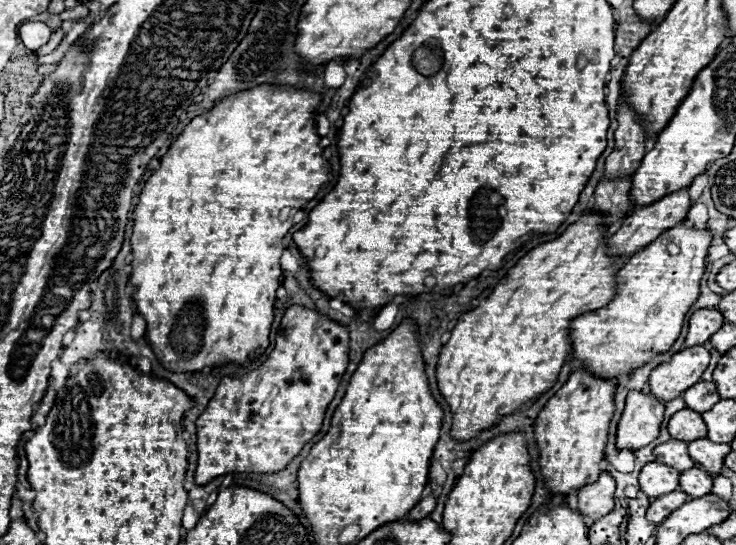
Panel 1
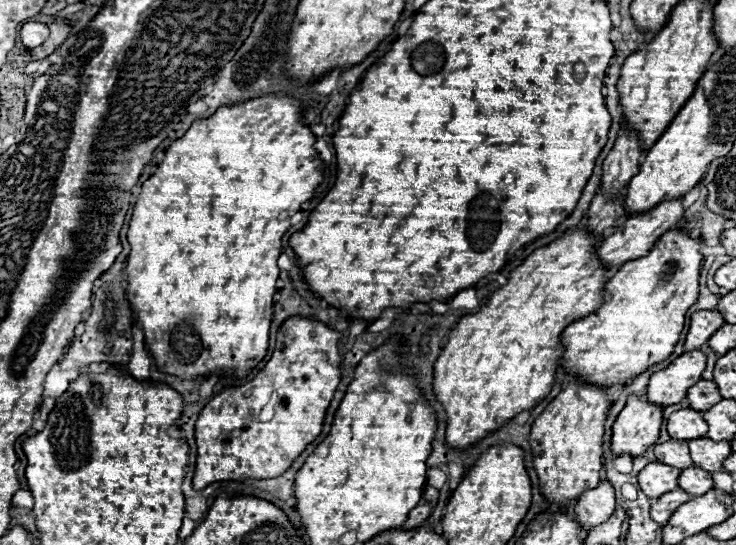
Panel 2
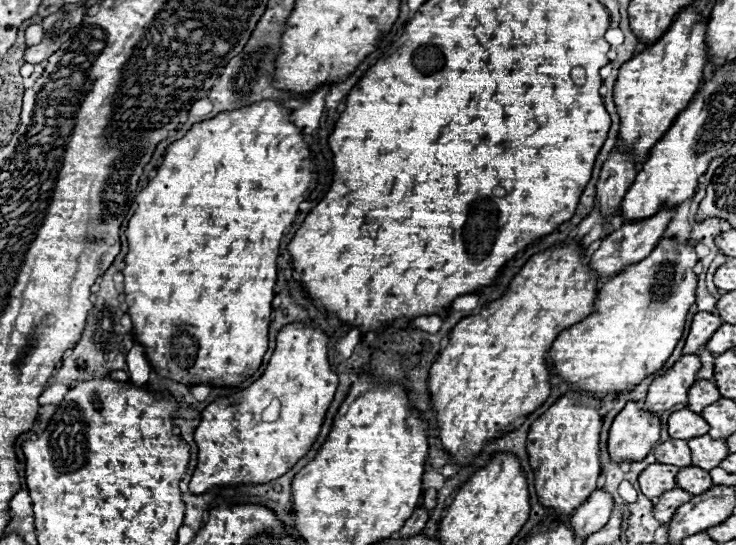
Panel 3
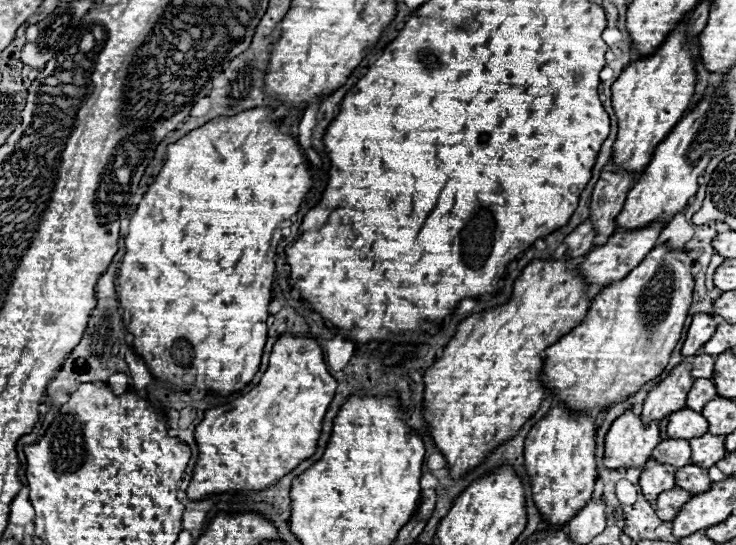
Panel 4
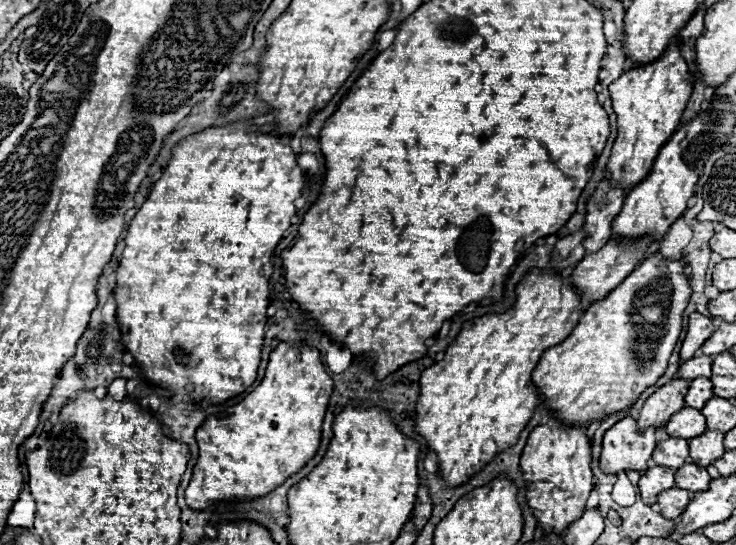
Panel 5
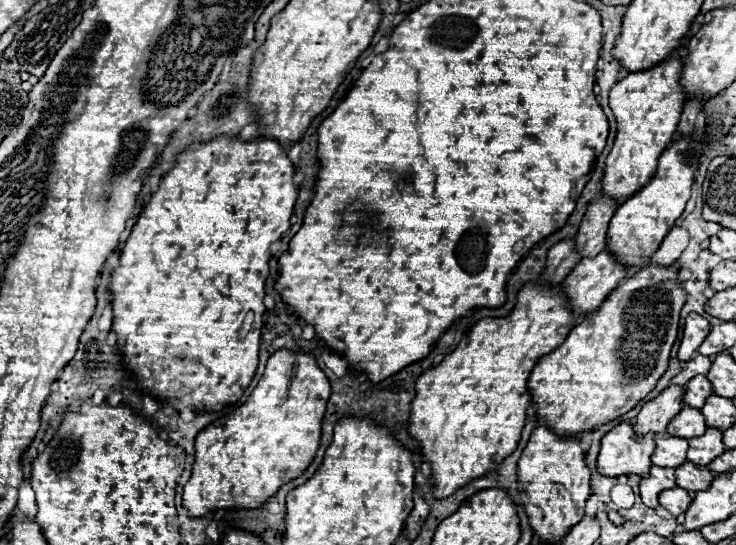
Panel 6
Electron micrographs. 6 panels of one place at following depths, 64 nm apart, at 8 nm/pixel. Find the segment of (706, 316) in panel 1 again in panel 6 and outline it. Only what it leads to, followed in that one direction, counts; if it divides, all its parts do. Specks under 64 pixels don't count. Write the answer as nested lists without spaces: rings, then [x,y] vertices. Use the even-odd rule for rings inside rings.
[[[694,312],[688,314],[688,318],[684,322],[684,334],[682,334],[680,350],[678,350],[680,362],[688,362],[694,356],[700,342],[704,342],[704,338],[708,336],[708,330],[710,330],[710,322],[704,316],[694,314]]]

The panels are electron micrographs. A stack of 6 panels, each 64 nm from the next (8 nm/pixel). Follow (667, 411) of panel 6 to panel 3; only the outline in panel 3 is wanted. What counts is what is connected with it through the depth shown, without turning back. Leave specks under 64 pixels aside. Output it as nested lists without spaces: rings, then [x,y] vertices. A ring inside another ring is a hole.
[[[696,354],[682,356],[666,374],[654,378],[648,388],[644,410],[660,416],[662,412],[672,410],[676,404],[684,404],[690,386],[696,382],[698,370],[700,362]]]

